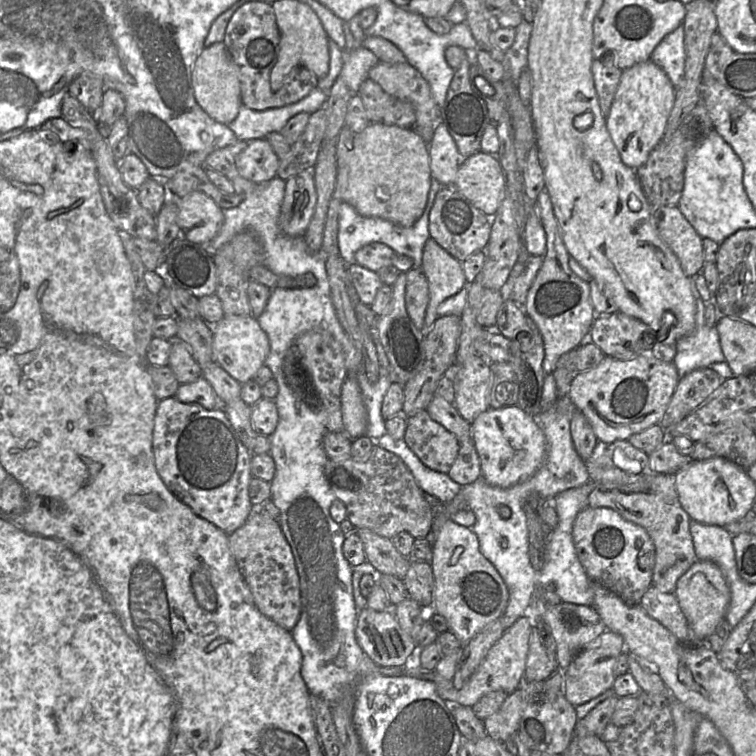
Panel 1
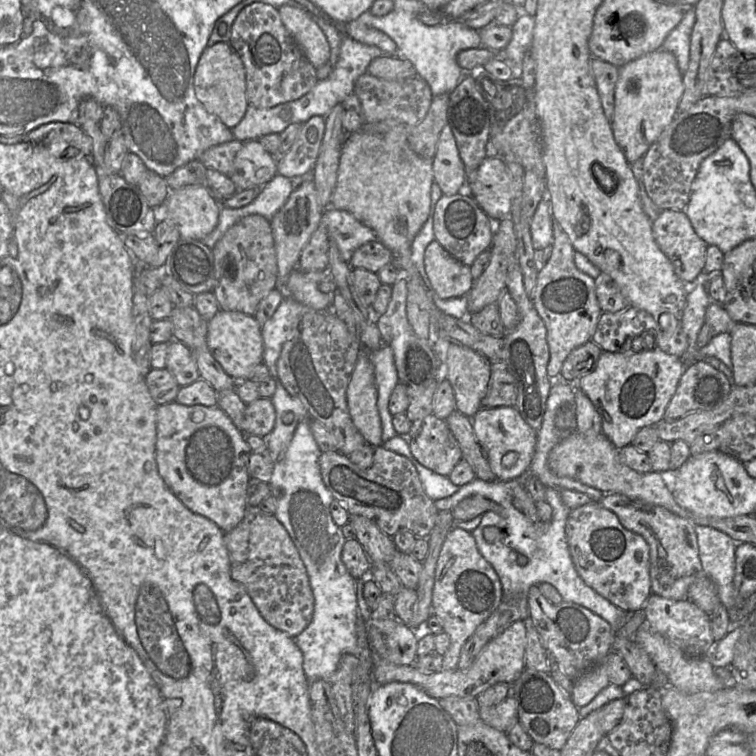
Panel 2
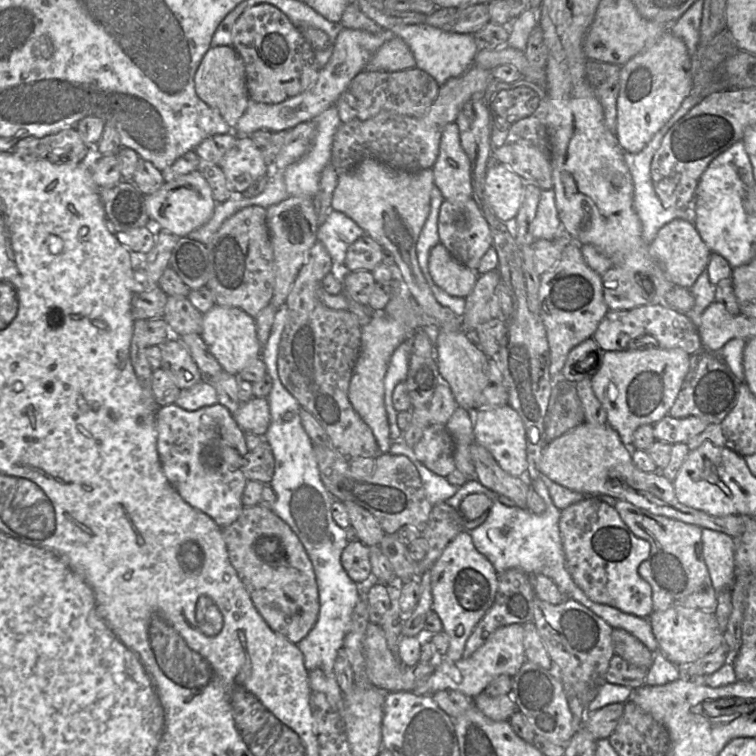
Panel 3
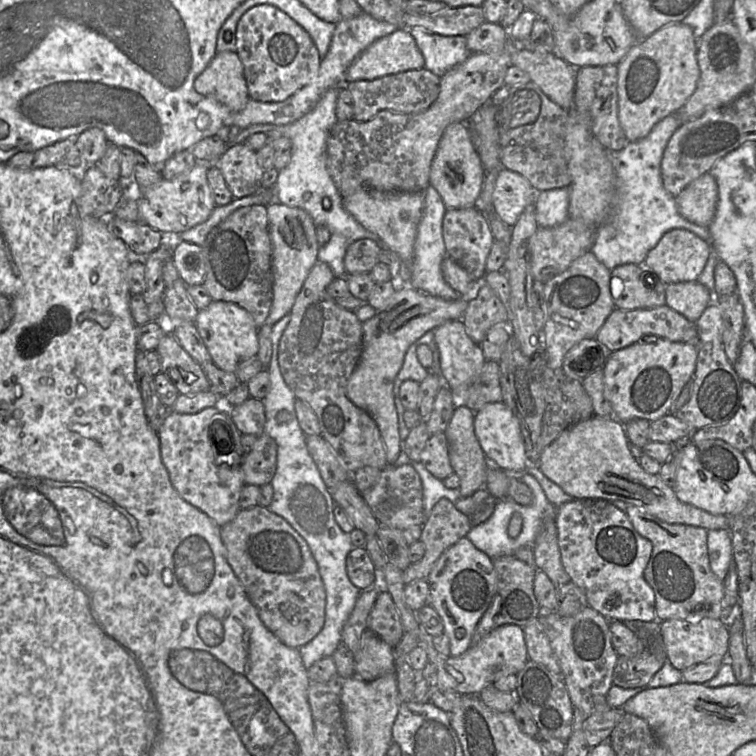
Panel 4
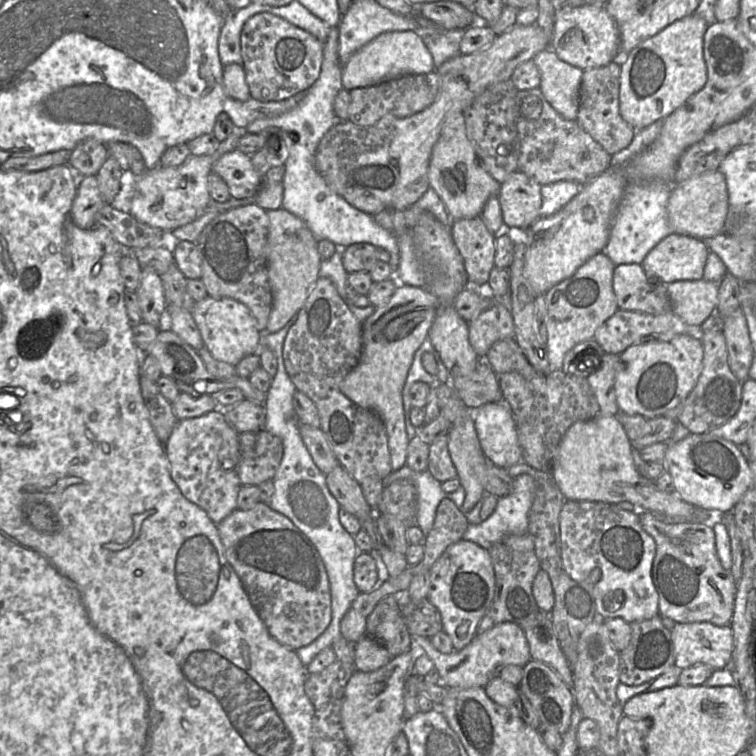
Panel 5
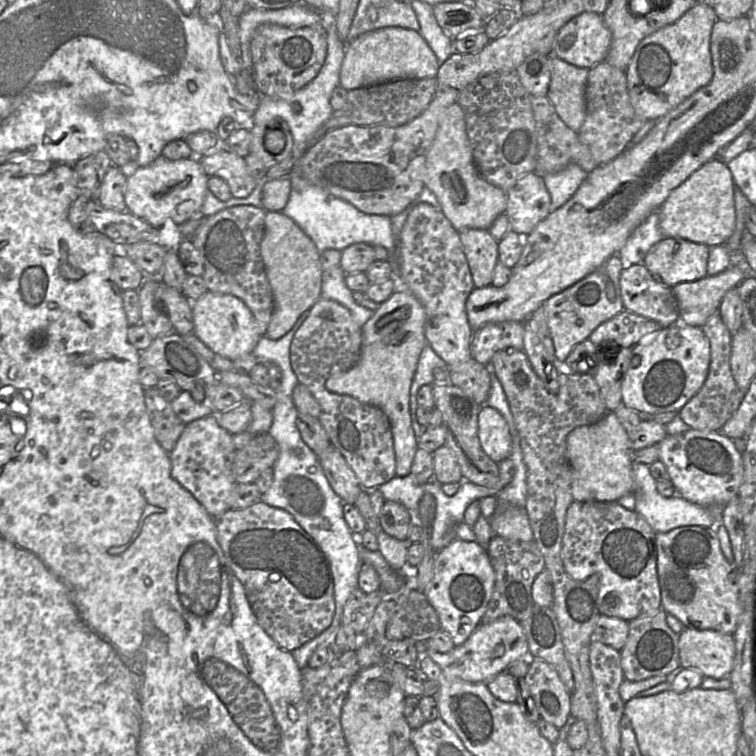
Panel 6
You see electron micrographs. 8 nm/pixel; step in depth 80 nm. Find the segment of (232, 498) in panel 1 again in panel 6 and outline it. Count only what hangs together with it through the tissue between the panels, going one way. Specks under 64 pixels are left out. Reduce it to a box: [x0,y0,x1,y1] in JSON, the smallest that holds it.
[169,414,236,519]

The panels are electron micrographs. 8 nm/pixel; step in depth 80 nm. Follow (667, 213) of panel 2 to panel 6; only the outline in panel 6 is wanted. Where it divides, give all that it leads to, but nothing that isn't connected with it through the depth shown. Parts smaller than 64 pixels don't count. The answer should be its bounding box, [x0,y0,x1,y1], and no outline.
[642,237,709,287]

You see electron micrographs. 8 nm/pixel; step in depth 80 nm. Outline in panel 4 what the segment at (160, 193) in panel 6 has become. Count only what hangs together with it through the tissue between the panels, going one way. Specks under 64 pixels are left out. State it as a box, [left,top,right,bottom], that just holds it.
[138,161,216,234]

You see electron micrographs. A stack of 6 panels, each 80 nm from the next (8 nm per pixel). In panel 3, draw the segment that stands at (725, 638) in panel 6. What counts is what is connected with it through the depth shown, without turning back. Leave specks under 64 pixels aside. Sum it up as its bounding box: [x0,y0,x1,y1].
[648,606,725,668]

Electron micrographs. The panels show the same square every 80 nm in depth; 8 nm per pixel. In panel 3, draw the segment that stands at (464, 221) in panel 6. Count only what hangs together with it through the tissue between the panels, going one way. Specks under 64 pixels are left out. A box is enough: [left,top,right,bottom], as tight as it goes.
[431,122,472,202]

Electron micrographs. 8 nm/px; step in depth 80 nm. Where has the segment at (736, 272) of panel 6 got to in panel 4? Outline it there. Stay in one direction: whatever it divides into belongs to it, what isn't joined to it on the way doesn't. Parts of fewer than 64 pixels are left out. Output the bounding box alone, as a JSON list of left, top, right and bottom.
[666,281,712,323]

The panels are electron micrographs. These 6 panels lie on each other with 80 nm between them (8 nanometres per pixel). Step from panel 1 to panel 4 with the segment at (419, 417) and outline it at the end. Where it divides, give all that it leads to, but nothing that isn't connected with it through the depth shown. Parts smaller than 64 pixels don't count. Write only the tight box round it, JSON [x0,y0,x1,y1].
[420,433,454,481]

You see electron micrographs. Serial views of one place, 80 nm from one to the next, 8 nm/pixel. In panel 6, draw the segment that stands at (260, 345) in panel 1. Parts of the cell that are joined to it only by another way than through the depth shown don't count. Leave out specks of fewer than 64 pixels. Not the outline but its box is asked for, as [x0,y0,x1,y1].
[192,291,260,361]

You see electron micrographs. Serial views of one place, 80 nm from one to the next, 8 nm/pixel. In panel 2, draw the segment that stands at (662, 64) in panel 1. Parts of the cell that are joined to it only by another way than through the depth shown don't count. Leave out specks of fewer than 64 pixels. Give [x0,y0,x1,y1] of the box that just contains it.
[662,7,695,73]

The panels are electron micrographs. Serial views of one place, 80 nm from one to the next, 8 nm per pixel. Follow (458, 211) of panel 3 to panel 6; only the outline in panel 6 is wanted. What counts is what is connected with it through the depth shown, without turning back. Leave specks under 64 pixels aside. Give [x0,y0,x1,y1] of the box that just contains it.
[459,229,498,286]

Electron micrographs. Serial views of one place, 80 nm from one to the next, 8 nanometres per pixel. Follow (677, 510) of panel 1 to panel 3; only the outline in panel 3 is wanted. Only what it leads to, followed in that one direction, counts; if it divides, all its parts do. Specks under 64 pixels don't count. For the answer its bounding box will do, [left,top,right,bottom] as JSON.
[614,500,718,614]

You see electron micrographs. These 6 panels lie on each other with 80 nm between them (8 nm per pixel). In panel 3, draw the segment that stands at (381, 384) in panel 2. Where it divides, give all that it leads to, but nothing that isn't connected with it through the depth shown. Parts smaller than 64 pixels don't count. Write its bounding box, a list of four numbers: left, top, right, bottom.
[384,339,412,442]

